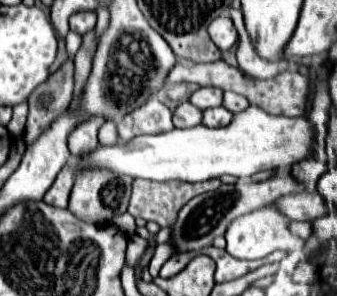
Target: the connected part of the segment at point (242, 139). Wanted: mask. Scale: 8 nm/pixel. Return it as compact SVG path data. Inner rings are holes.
M248 107L238 113L228 127L190 127L172 129L160 135L140 135L128 145L96 147L80 159L80 169L100 167L116 173L142 177L150 181L206 181L222 175L252 177L258 171L292 167L294 163L314 157L318 147L318 135L308 117L276 117L268 115L260 107Z

